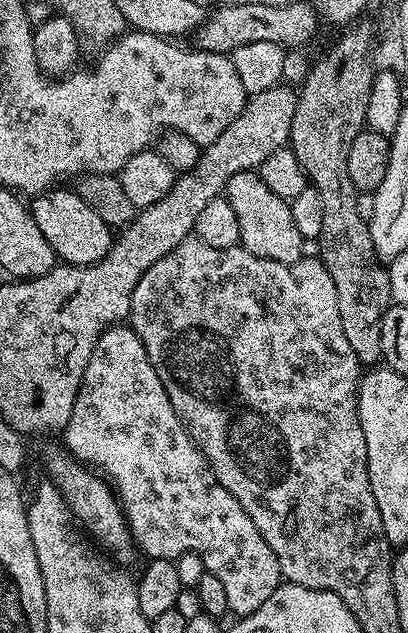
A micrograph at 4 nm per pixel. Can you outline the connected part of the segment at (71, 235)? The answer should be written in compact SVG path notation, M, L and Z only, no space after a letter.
M53 187L47 193L37 193L31 198L30 208L34 223L42 231L46 243L54 247L57 258L70 265L93 265L101 261L110 251L114 240L113 226L107 225L90 207L90 203L82 200L79 193L68 187Z

